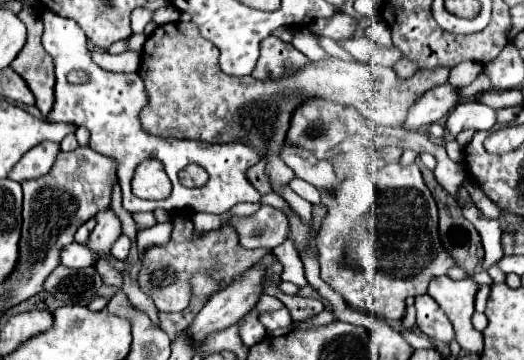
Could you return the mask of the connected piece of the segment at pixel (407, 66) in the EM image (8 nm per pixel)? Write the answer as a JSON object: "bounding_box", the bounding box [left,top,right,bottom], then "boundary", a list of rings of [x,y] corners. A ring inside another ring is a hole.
{"bounding_box":[393,59,419,79],"boundary":[[[399,59],[399,61],[393,65],[393,69],[395,69],[395,73],[397,73],[399,79],[409,79],[409,77],[415,75],[415,71],[417,71],[419,67],[417,67],[415,63],[407,61],[407,59]]]}

